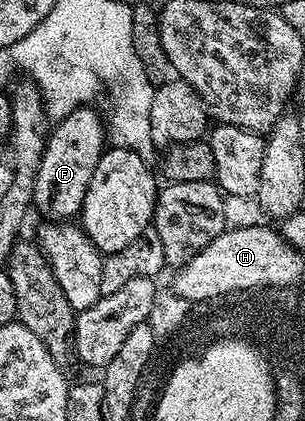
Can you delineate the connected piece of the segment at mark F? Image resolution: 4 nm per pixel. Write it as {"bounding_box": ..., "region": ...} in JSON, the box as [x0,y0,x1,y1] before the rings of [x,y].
{"bounding_box":[32,106,107,222],"region":[[[86,106],[77,108],[67,118],[56,121],[52,125],[51,131],[47,136],[45,153],[41,155],[41,161],[37,167],[37,177],[33,187],[32,207],[39,215],[45,216],[49,222],[69,222],[80,213],[83,206],[83,198],[87,194],[87,186],[91,182],[91,174],[95,174],[95,166],[99,166],[99,158],[107,147],[107,124],[96,112],[96,107]]]}

